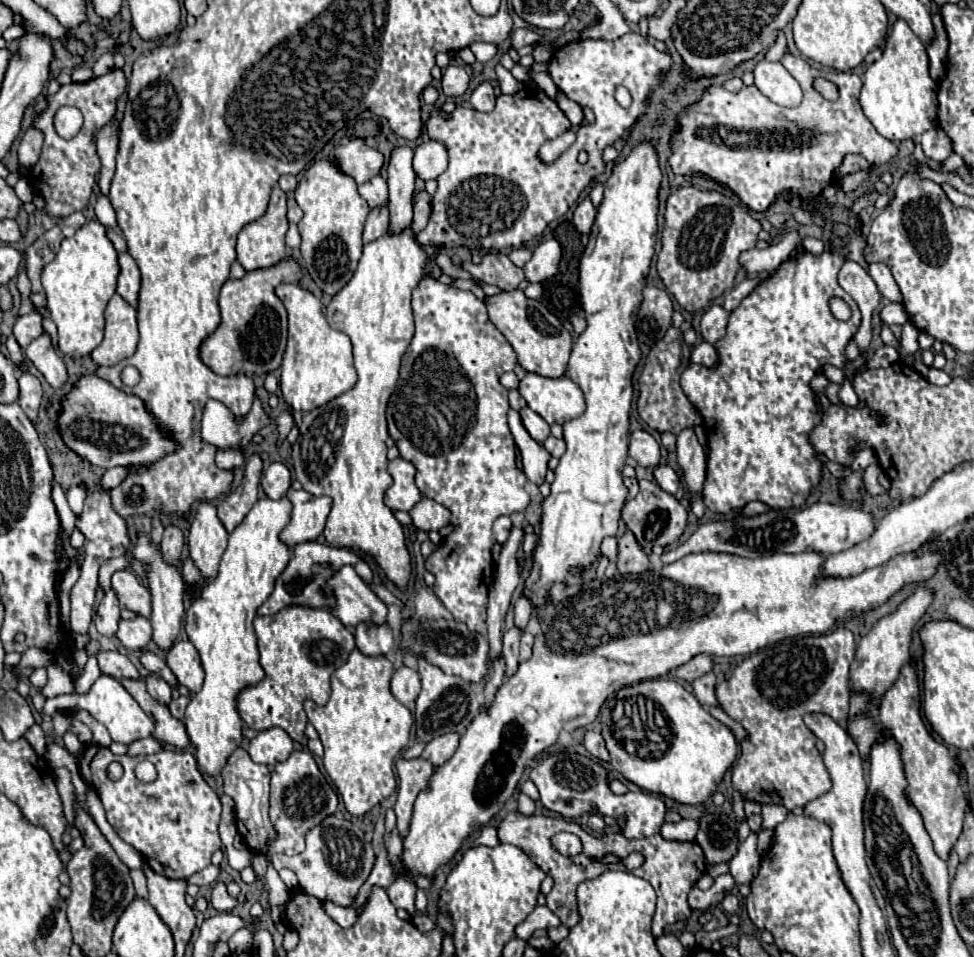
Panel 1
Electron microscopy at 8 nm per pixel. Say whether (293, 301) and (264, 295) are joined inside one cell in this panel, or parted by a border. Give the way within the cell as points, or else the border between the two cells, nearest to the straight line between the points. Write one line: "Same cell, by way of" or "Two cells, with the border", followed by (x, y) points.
Two cells, with the border (279, 369), (287, 345), (288, 322), (287, 311), (280, 298), (276, 295), (275, 290), (282, 283), (300, 284)

